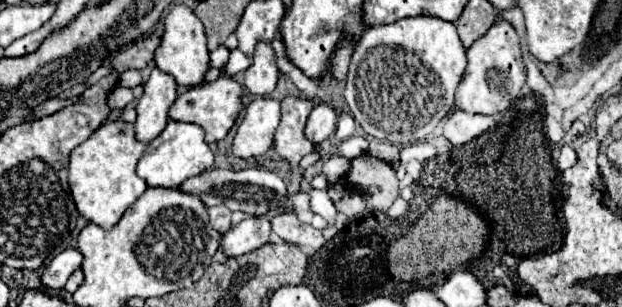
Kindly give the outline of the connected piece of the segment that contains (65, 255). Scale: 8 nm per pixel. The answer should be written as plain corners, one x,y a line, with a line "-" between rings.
65,249
59,253
43,271
41,285
47,291
61,291
69,279
69,275
81,267
81,253
77,249

